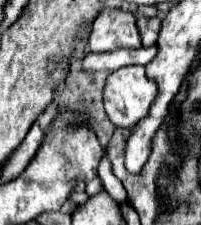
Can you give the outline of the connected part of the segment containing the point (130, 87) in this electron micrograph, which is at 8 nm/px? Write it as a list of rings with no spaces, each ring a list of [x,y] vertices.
[[[125,66],[107,76],[103,106],[115,126],[133,128],[149,114],[157,96],[157,82],[147,78],[143,66]]]

